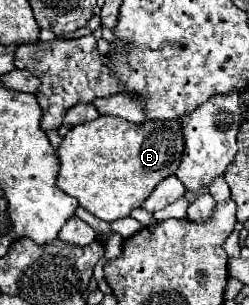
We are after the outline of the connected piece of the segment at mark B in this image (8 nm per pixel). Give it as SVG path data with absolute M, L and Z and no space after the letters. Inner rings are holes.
M98 116L92 122L70 128L62 138L56 152L60 162L56 186L74 196L96 218L114 222L140 208L156 184L176 172L182 150L178 120L132 124L114 116Z

